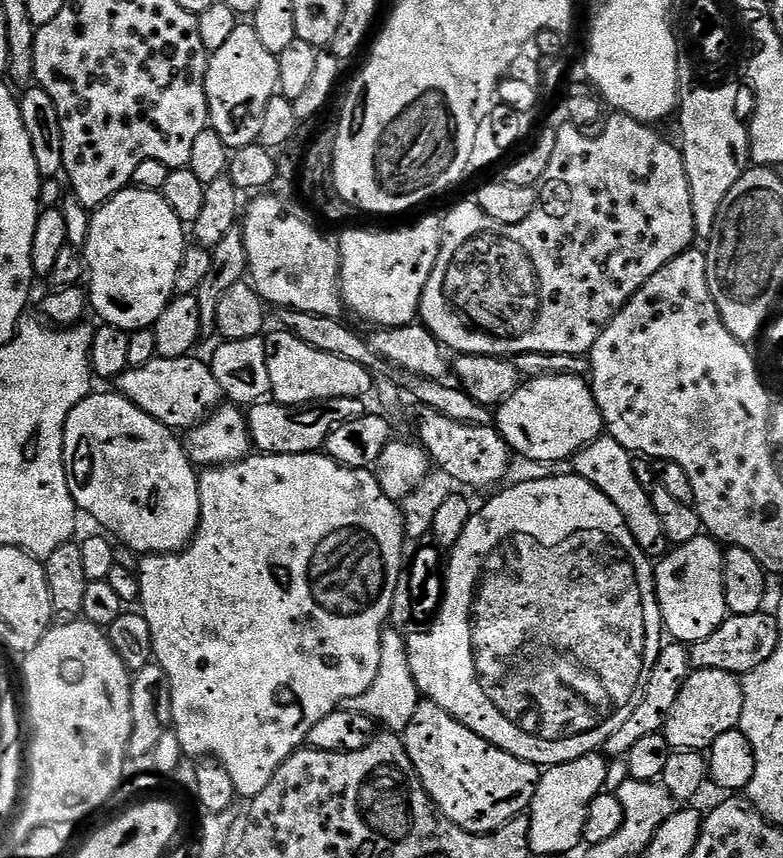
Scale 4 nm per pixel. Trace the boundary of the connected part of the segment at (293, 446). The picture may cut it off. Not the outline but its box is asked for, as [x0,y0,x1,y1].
[247,396,365,453]

